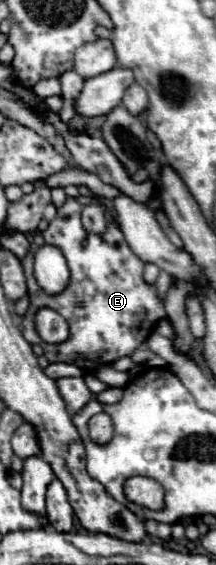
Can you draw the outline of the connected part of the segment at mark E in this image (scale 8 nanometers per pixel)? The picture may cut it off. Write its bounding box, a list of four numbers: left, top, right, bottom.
[21,195,167,373]

